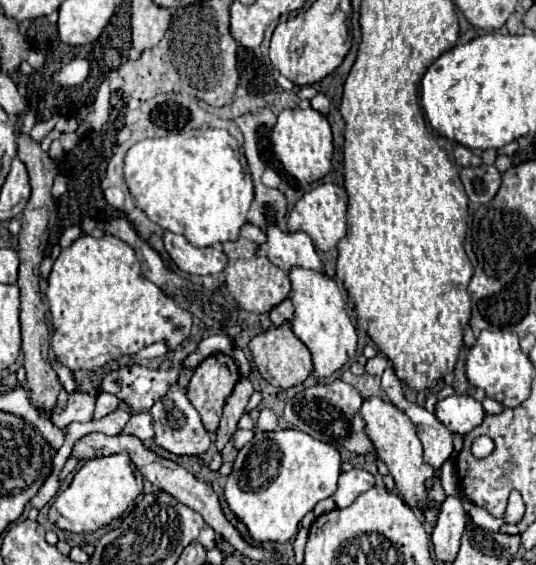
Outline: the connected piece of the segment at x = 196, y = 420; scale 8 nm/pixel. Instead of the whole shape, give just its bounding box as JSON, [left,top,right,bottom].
[151,385,211,455]

